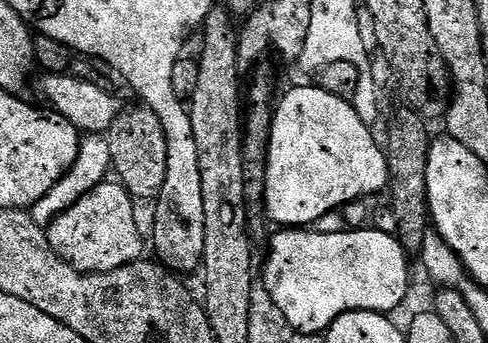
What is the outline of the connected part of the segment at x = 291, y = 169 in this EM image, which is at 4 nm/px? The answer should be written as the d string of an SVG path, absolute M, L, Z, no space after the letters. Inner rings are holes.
M317 85L292 88L273 112L264 200L267 216L282 229L306 229L329 211L337 212L347 203L365 200L377 191L385 192L390 182L386 152L370 131L373 130L358 116L351 100L336 97Z

